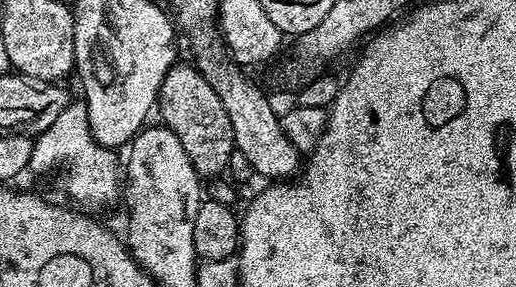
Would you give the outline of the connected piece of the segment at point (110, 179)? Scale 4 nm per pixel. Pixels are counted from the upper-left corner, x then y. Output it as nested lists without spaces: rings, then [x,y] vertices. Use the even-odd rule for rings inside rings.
[[[71,101],[69,106],[56,116],[56,124],[33,139],[29,169],[38,174],[50,174],[62,170],[62,186],[71,198],[71,203],[82,208],[106,206],[120,198],[120,162],[113,149],[100,146],[91,136],[86,103]],[[119,178],[119,182],[118,182]],[[79,202],[79,203],[78,203]]]

